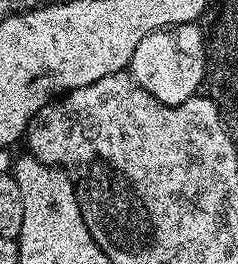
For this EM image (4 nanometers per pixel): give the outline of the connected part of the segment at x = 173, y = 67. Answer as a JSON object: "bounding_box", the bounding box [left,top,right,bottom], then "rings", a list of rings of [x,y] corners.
{"bounding_box":[128,22,206,107],"rings":[[[197,22],[178,23],[174,27],[161,27],[159,31],[148,33],[128,68],[135,79],[156,101],[169,107],[180,105],[199,94],[206,78],[206,36]]]}

